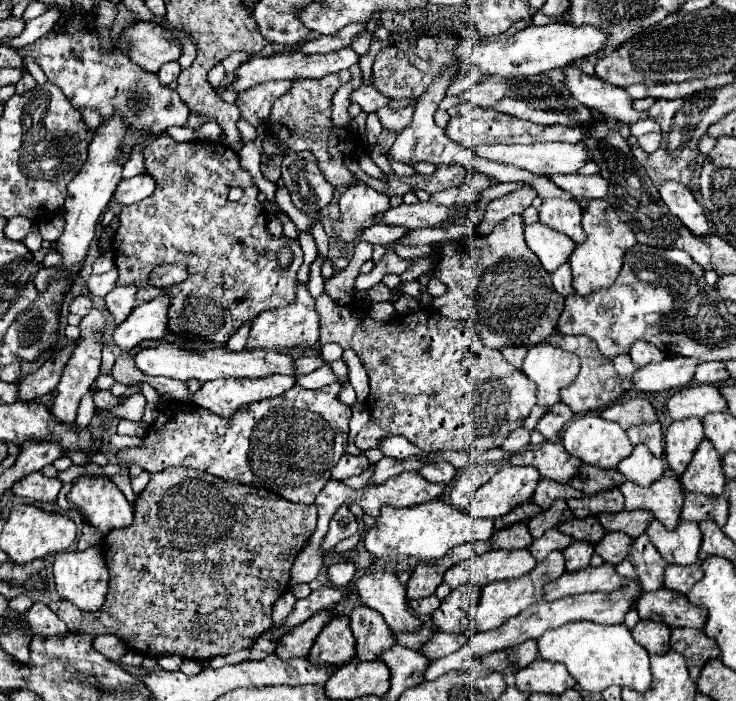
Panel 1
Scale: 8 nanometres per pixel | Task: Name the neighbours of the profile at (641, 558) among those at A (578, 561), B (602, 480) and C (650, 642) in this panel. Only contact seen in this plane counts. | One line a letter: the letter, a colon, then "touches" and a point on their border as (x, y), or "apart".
A: apart
B: apart
C: apart

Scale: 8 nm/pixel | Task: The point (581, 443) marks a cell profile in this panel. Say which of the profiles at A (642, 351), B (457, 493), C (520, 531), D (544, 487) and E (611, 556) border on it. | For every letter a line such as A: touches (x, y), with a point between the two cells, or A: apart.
A: apart
B: apart
C: apart
D: apart
E: apart

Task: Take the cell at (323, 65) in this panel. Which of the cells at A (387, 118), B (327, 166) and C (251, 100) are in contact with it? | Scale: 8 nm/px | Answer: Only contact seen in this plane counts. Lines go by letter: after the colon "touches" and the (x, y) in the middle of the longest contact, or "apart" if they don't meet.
A: apart
B: touches (321, 77)
C: touches (264, 82)

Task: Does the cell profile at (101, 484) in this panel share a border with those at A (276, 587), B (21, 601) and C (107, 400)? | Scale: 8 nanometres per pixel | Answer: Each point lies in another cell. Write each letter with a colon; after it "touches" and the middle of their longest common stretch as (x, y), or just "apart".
A: touches (123, 526)
B: apart
C: apart

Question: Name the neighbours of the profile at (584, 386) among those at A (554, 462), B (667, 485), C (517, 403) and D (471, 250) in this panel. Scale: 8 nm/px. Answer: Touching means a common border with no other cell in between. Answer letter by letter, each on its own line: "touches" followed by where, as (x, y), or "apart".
A: apart
B: apart
C: apart
D: touches (548, 335)

